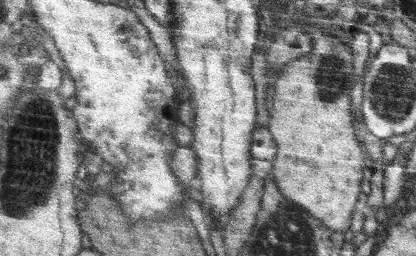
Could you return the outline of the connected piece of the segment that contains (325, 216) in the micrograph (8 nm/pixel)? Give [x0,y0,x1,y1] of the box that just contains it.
[269,26,368,232]

